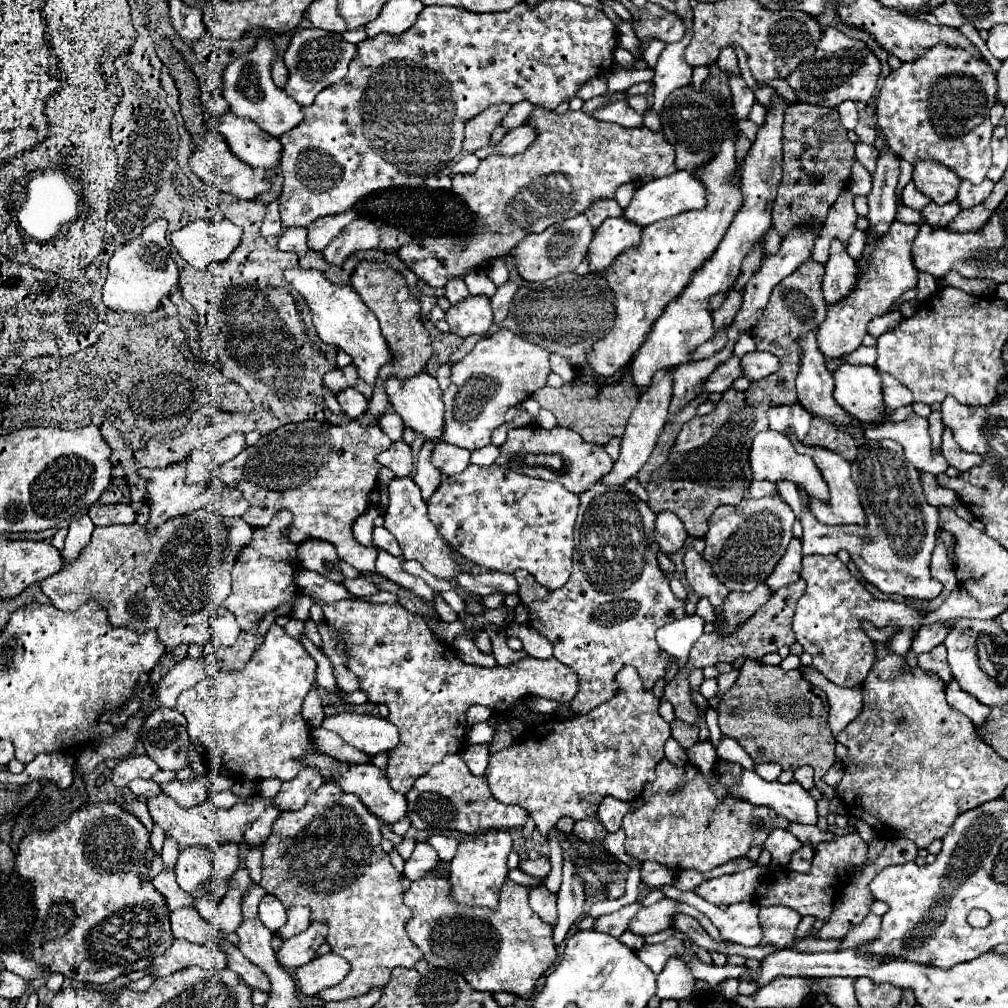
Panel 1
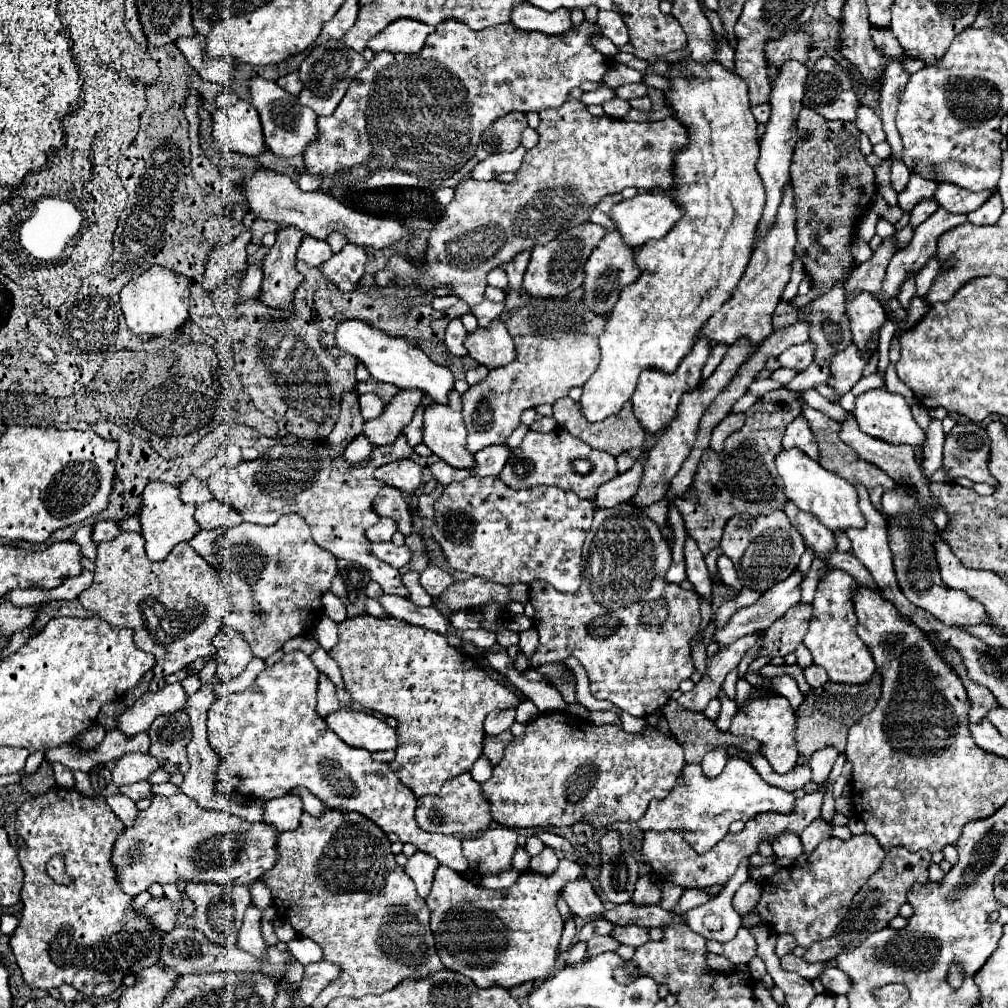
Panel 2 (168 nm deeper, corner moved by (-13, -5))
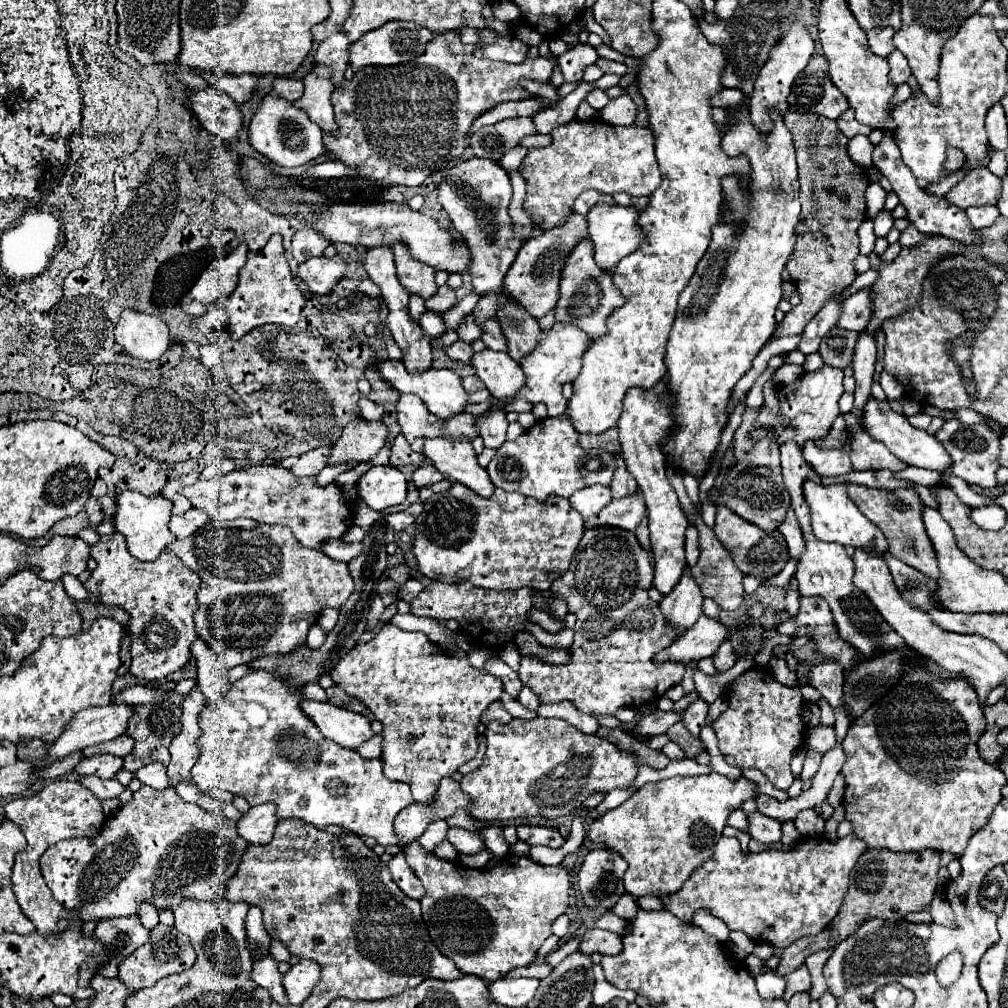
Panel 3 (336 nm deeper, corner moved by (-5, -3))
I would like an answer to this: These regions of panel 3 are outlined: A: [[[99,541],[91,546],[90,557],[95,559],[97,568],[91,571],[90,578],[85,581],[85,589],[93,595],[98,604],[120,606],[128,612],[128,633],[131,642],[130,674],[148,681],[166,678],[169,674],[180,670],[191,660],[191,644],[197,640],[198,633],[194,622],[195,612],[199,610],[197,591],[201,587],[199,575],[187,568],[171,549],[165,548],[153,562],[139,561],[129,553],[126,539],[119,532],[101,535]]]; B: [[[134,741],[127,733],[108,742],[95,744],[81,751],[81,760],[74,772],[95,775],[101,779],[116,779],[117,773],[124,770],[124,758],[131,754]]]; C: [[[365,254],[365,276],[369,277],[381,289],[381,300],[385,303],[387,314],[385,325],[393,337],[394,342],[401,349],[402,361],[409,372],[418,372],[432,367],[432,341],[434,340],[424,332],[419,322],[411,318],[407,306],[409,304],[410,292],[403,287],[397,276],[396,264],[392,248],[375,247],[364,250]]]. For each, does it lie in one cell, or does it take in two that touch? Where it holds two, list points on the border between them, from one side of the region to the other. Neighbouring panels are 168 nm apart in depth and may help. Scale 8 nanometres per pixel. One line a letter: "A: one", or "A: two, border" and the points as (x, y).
A: one
B: two, border (83, 758), (98, 753), (111, 753), (123, 759)
C: one

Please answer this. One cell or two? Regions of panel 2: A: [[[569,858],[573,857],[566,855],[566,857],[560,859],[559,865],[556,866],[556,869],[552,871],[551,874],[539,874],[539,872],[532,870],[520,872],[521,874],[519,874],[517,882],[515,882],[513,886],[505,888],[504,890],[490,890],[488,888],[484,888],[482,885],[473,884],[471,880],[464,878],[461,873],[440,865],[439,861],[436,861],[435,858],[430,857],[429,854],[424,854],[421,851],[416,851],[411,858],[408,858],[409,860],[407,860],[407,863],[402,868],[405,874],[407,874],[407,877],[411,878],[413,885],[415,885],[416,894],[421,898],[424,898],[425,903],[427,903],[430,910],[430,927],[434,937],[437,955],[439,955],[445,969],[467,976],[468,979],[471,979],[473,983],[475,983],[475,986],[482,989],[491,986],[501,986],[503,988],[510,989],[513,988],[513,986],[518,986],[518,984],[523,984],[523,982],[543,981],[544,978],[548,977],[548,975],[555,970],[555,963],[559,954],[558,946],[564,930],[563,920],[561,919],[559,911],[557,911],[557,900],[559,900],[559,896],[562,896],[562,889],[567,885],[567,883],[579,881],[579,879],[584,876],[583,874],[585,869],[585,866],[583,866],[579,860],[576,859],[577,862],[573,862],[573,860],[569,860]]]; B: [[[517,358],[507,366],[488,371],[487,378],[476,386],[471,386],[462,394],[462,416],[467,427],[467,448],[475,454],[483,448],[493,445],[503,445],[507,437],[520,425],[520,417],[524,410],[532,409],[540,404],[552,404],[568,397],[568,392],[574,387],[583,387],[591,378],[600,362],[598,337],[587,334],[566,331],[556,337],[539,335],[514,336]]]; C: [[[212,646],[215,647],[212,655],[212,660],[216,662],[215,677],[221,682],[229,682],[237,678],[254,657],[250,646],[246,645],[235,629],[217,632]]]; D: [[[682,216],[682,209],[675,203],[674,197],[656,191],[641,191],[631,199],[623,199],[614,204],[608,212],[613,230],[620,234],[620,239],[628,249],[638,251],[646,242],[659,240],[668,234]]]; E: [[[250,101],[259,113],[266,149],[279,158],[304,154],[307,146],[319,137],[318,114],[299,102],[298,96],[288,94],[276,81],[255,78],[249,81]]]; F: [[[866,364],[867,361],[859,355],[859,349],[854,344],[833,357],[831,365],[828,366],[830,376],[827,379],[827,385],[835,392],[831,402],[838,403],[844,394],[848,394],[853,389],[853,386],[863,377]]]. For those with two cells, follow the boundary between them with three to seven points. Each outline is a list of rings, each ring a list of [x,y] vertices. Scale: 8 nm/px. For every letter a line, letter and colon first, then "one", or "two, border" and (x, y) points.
A: two, border (440, 865), (434, 871), (430, 891), (424, 899)
B: one
C: one
D: one
E: one
F: one

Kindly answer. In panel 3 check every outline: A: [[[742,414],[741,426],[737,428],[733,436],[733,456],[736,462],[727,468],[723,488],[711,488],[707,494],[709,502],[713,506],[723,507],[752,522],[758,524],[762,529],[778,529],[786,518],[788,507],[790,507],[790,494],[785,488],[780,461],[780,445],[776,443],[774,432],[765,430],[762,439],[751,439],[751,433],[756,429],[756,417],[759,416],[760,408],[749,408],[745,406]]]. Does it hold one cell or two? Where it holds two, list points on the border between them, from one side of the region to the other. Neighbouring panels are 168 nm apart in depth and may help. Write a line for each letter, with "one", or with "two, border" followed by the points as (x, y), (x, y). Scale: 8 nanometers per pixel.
A: one

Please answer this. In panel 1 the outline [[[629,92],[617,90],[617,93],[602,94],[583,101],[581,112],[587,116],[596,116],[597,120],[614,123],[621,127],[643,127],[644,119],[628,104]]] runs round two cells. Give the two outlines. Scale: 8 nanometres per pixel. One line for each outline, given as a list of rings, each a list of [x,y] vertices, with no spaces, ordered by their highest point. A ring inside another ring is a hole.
[[[617,90],[617,93],[602,94],[583,101],[581,112],[587,116],[596,116],[596,113],[605,108],[606,105],[615,104],[621,100],[627,100],[629,92],[627,90]]]
[[[621,100],[615,104],[606,105],[596,113],[597,120],[614,123],[621,127],[643,127],[644,119],[628,104],[628,100]]]

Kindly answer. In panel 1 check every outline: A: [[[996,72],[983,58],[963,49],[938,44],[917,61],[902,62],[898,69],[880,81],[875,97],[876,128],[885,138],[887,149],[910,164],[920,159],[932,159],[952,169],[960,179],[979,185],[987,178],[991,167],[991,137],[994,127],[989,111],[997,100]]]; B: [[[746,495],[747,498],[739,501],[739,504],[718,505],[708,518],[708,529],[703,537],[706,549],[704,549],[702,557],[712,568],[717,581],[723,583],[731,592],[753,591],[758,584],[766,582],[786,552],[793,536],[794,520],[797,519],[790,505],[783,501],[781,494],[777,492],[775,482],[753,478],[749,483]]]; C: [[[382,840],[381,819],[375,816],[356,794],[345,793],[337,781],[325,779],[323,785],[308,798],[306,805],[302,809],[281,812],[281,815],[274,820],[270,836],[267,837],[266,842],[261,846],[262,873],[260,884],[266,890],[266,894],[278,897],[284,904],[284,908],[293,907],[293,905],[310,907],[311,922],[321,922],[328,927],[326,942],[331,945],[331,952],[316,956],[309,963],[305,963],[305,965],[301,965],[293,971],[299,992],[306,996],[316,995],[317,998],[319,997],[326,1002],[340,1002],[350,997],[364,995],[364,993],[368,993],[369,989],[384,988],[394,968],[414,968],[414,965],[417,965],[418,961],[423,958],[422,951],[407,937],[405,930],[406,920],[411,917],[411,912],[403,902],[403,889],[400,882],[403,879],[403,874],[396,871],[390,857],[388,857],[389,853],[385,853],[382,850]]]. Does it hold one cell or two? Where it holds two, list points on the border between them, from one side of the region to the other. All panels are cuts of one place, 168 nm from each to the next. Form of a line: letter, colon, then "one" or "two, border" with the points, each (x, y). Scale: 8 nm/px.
A: one
B: two, border (777, 493), (762, 496), (747, 498)
C: two, border (331, 952), (342, 956), (349, 963), (349, 973), (316, 995)

